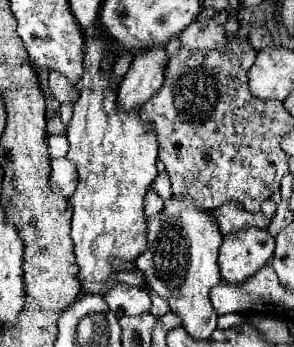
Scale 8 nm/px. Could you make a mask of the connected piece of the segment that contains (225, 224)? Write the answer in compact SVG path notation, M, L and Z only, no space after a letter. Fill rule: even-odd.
M223 204L223 206L215 208L215 210L211 210L209 214L219 224L219 230L221 230L223 236L239 232L239 230L245 230L245 228L251 228L251 226L267 228L267 222L269 222L269 218L265 214L261 214L261 212L259 214L245 212L237 204Z

